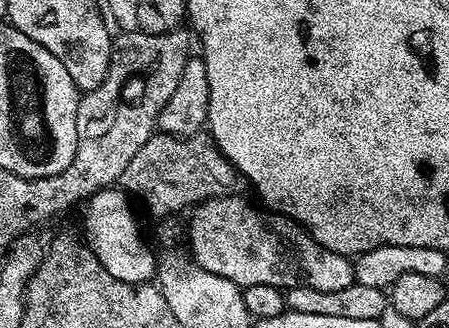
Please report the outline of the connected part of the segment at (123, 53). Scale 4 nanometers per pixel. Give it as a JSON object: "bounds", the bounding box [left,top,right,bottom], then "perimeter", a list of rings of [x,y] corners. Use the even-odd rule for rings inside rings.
{"bounds":[76,31,164,147],"perimeter":[[[147,31],[119,32],[110,44],[109,73],[107,80],[96,90],[85,92],[79,101],[76,117],[76,147],[82,147],[82,139],[94,139],[98,131],[107,131],[113,116],[124,81],[147,74],[155,65],[159,51],[164,45],[163,35],[148,34]]]}

